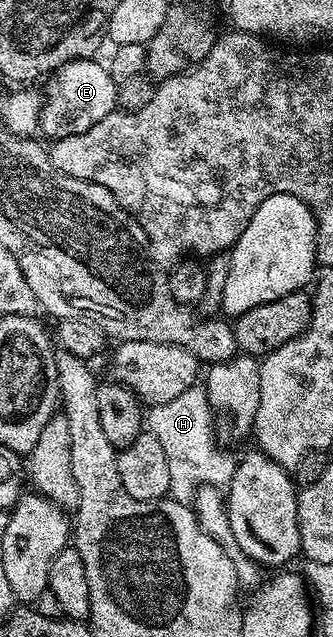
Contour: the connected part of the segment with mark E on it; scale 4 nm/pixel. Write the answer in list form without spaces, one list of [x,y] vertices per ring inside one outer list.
[[[96,58],[92,59],[71,59],[65,63],[59,70],[53,72],[48,80],[49,92],[44,92],[43,102],[41,104],[41,125],[40,134],[46,135],[49,141],[58,139],[66,139],[72,135],[83,133],[87,129],[91,129],[91,125],[95,125],[99,121],[103,121],[103,117],[107,117],[117,107],[117,88],[118,84],[109,75],[109,68],[104,62],[97,63]]]

